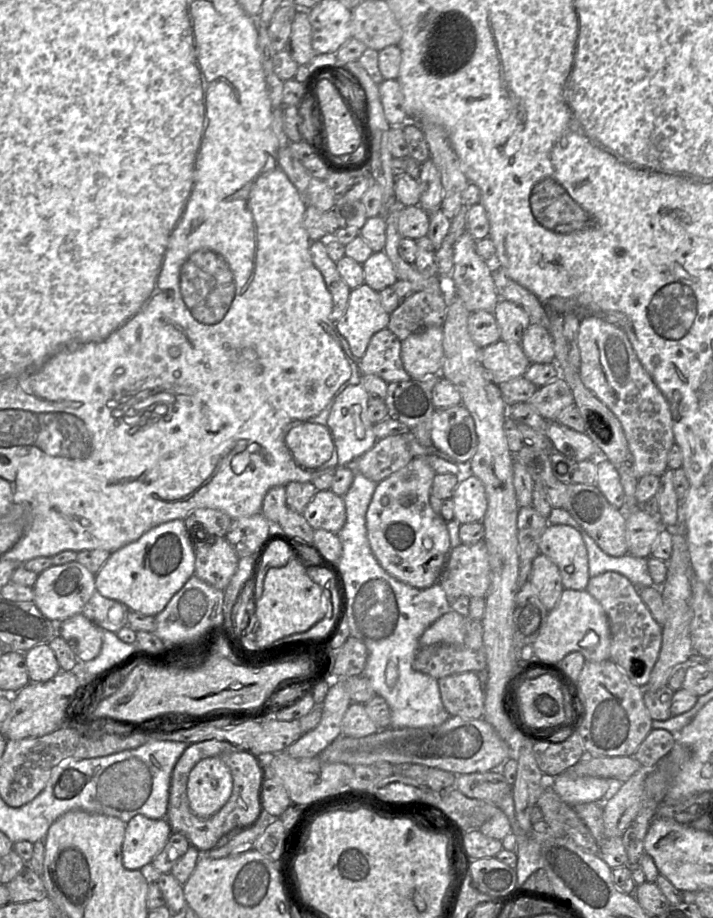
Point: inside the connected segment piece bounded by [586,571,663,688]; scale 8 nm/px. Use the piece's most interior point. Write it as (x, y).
(636, 637)

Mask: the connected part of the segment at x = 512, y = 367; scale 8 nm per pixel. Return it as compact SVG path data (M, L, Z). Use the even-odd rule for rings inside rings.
M499 340L481 351L481 364L492 381L499 385L523 377L531 364L521 344Z

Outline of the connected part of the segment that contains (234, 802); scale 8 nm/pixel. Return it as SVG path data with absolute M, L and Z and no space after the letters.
M238 751L219 756L229 767L233 778L232 794L228 802L213 816L199 818L189 807L187 788L185 792L178 793L178 789L171 789L166 813L166 819L170 824L172 833L184 835L191 846L199 852L206 853L212 850L219 839L235 828L243 828L253 821L259 813L257 790L260 781L260 771L254 760L246 751Z

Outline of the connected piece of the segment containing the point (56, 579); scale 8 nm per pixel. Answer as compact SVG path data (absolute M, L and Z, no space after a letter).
M76 561L63 565L52 565L38 574L33 586L33 602L45 617L58 625L82 612L83 607L97 591L95 575Z

